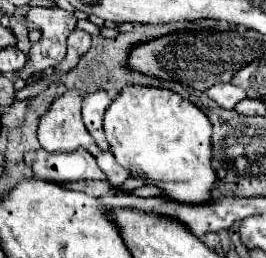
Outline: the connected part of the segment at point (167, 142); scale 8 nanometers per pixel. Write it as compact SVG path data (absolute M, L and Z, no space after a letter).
M128 85L104 115L104 133L116 161L132 177L156 185L162 197L182 205L208 205L218 175L212 167L212 123L188 99L158 87Z

